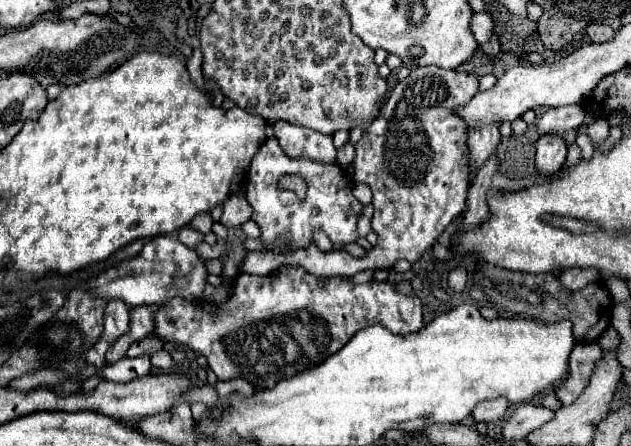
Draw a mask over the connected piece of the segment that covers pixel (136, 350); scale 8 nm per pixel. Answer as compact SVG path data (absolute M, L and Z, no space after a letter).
M149 336L141 340L140 342L132 343L126 355L130 358L139 357L144 353L148 353L150 356L152 356L160 349L163 349L164 346L163 340L155 338L156 337Z

